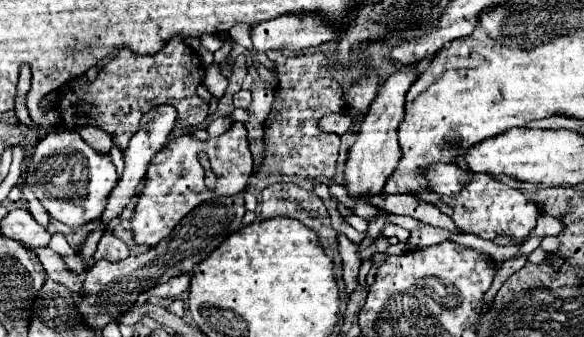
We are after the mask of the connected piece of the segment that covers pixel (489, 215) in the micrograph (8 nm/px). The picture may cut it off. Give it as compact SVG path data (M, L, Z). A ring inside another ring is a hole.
M475 173L463 185L463 191L459 191L455 197L443 197L443 203L451 207L451 219L455 221L460 233L475 234L489 241L493 241L499 235L507 235L513 239L513 245L521 245L529 237L539 217L537 205L527 195L503 185L491 175L481 173Z

